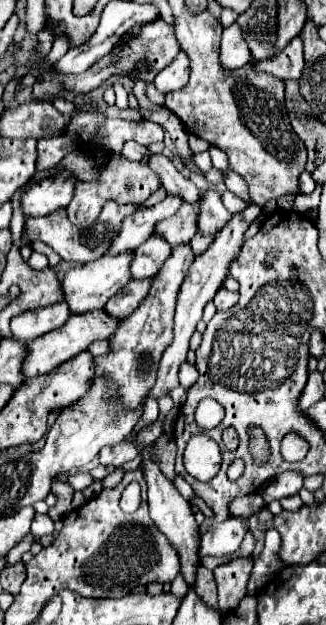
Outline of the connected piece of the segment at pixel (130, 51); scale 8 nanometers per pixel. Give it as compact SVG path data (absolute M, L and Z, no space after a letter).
M155 20L147 26L141 28L141 32L131 32L127 34L129 40L125 40L121 44L121 52L111 50L107 56L103 56L101 60L97 60L87 72L77 74L77 76L59 76L55 72L45 72L37 78L35 86L33 86L33 96L37 100L47 100L57 96L61 90L69 90L69 92L77 92L77 94L87 94L95 88L99 88L103 82L107 82L111 76L129 76L131 80L145 80L147 84L181 52L177 38L171 30L171 26L167 26L163 20Z

